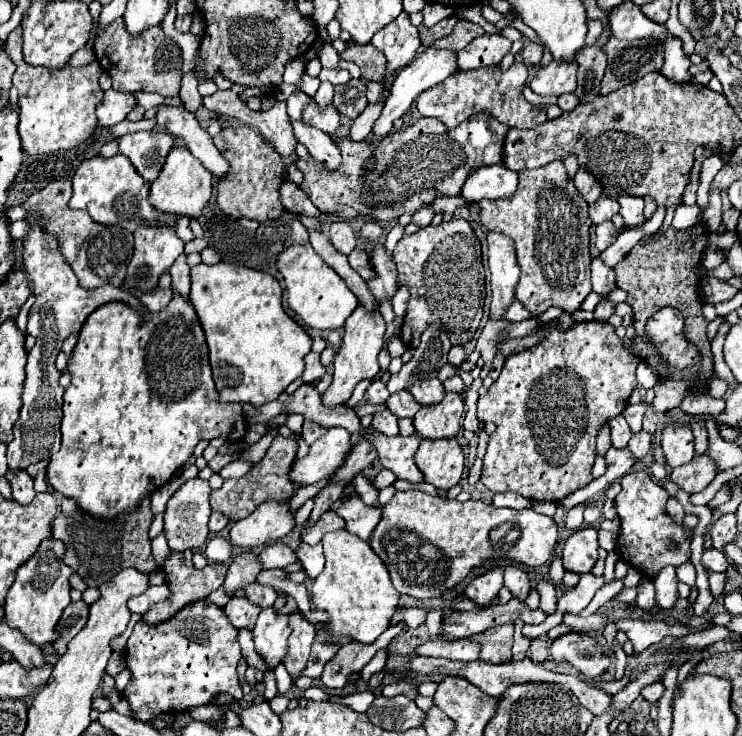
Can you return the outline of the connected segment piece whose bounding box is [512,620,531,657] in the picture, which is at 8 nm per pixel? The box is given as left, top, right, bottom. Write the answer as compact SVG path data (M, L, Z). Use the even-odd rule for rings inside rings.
M520 620L515 621L514 644L512 647L512 656L518 657L524 655L529 649L531 639L520 632Z

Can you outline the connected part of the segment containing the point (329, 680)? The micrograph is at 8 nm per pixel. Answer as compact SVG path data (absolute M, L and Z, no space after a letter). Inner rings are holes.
M400 622L396 626L389 627L371 646L363 646L363 644L355 644L355 642L343 644L341 650L325 664L325 668L321 672L323 686L331 688L331 690L345 688L349 674L359 672L375 656L375 652L389 645L405 626L404 622Z

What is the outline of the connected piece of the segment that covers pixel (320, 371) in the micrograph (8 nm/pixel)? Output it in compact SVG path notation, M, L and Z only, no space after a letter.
M311 352L311 354L307 354L307 358L305 358L305 370L302 378L305 380L305 383L313 382L313 380L319 380L319 378L325 374L325 370L327 370L327 368L321 364L319 354Z

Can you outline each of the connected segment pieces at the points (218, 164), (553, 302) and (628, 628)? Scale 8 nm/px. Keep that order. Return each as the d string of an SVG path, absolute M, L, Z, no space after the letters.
M159 106L157 112L157 126L173 136L181 136L187 144L187 148L193 152L195 158L199 158L207 170L211 170L217 178L225 178L229 172L227 160L221 156L221 152L215 148L211 136L199 126L195 114L187 112L183 106Z
M555 160L537 170L519 172L519 186L513 196L503 200L481 200L479 222L487 230L499 230L515 240L519 258L517 262L521 268L519 284L515 286L515 298L531 312L531 318L539 318L551 306L557 306L569 314L581 310L583 300L591 292L591 254L589 254L591 220L587 214L587 202L583 200L583 196L579 196L561 160Z
M617 620L615 622L619 630L627 632L627 638L633 642L633 654L641 654L643 650L647 650L653 644L659 644L663 638L673 636L673 638L681 638L687 634L704 631L708 628L708 624L702 624L698 627L685 626L685 624L665 624L661 620Z

